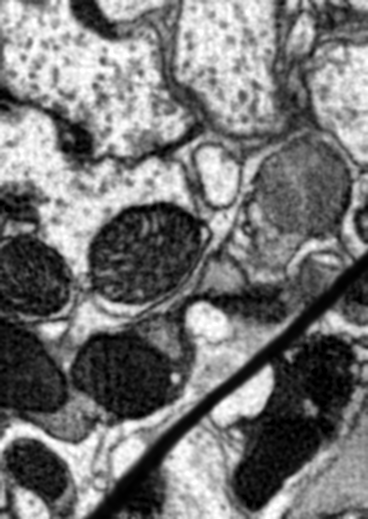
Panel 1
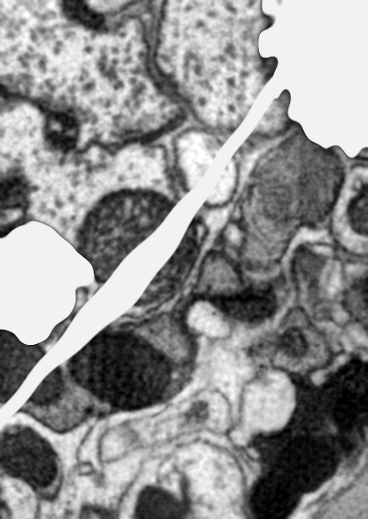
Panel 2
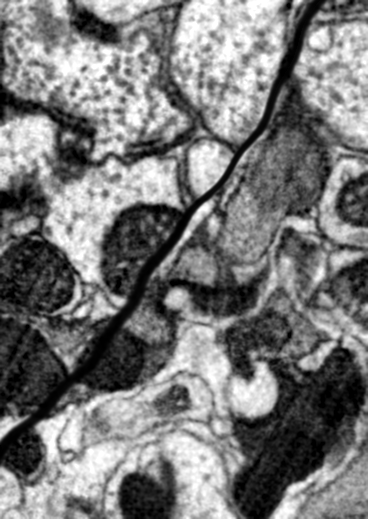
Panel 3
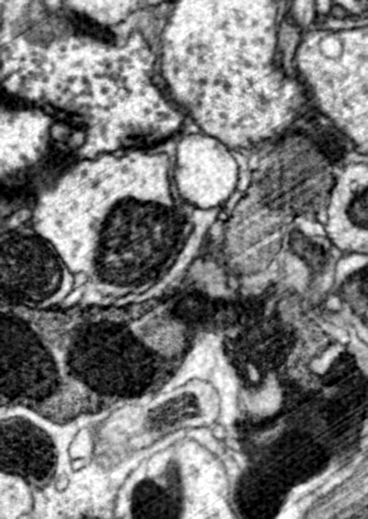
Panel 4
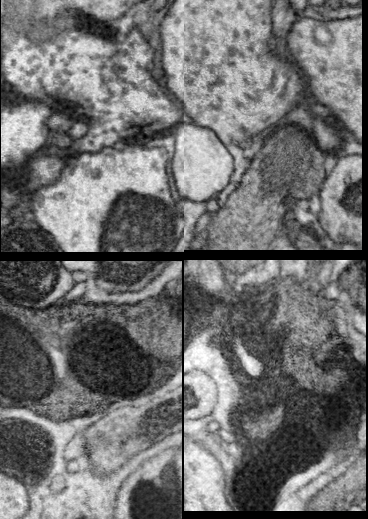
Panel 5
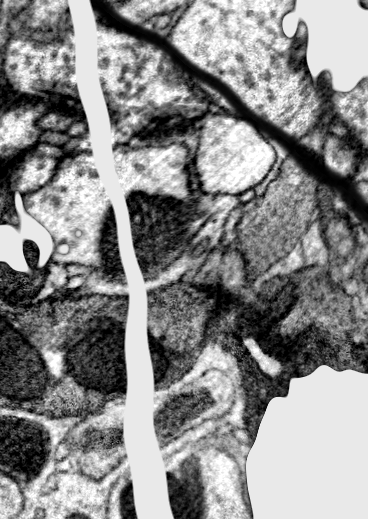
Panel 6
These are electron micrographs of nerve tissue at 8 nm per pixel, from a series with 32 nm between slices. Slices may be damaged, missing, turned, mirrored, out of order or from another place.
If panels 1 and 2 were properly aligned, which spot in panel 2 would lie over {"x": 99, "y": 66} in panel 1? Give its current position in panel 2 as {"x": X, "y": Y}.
{"x": 86, "y": 55}

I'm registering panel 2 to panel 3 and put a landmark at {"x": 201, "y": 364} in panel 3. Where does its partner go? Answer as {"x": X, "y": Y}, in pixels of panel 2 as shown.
{"x": 222, "y": 380}

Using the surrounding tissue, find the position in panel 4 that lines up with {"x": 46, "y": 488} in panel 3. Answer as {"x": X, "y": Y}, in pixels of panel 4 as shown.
{"x": 57, "y": 495}

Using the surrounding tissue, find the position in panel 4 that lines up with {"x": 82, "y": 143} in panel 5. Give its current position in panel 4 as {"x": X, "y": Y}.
{"x": 82, "y": 151}

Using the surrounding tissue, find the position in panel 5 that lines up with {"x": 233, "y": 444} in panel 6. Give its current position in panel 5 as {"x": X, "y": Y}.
{"x": 214, "y": 444}

